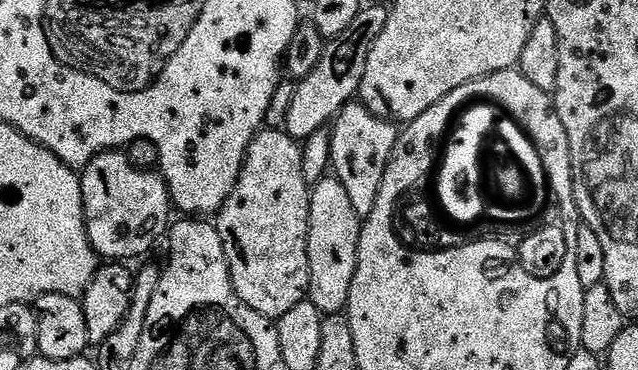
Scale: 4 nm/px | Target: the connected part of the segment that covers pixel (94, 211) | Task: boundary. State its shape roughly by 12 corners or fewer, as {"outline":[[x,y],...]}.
{"outline":[[122,149],[80,171],[88,241],[138,259],[172,223],[170,191]]}

